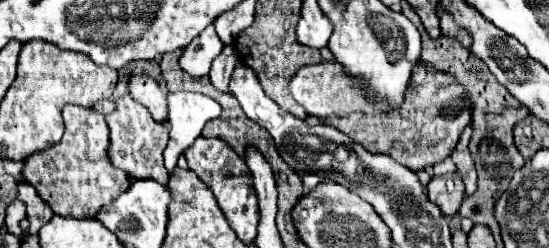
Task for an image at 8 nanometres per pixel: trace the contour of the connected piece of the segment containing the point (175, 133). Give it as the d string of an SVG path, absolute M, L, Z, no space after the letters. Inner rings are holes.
M170 93L168 95L168 109L170 109L170 141L164 149L164 165L172 175L182 151L200 137L204 125L210 119L220 115L220 105L200 93Z

